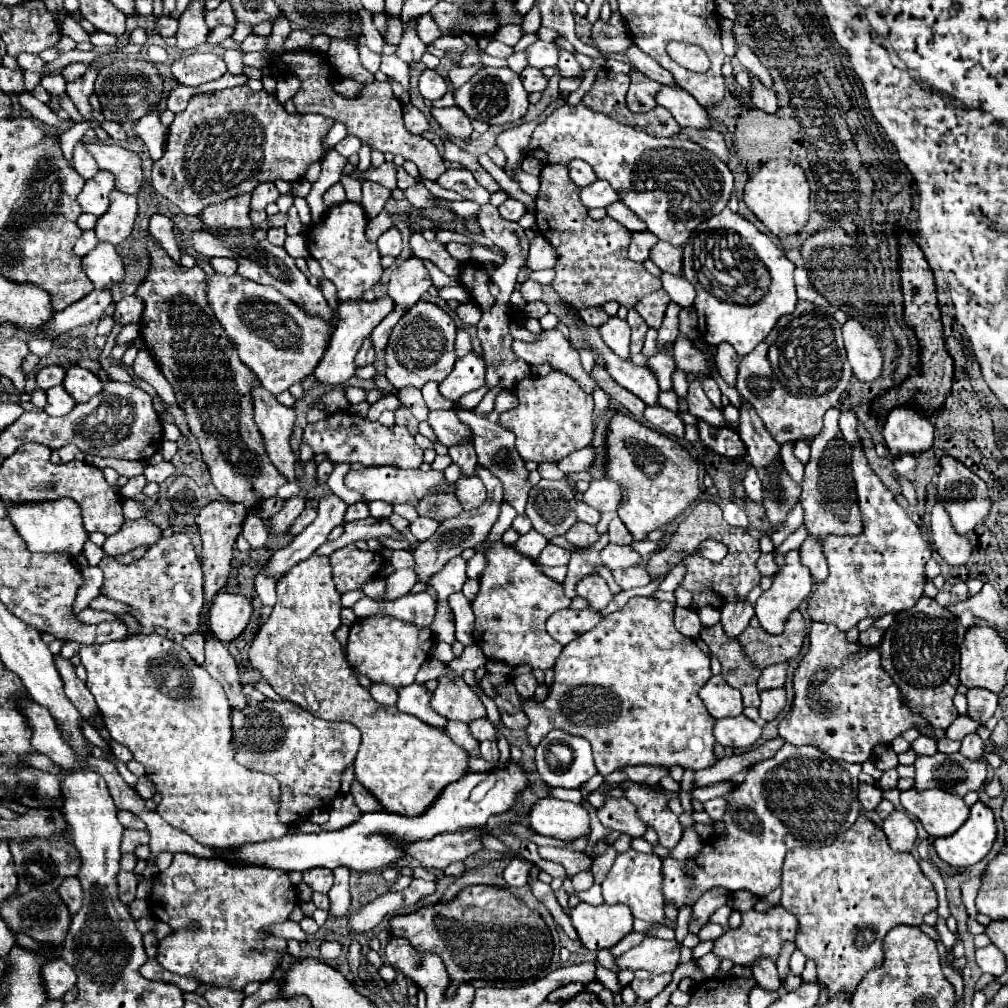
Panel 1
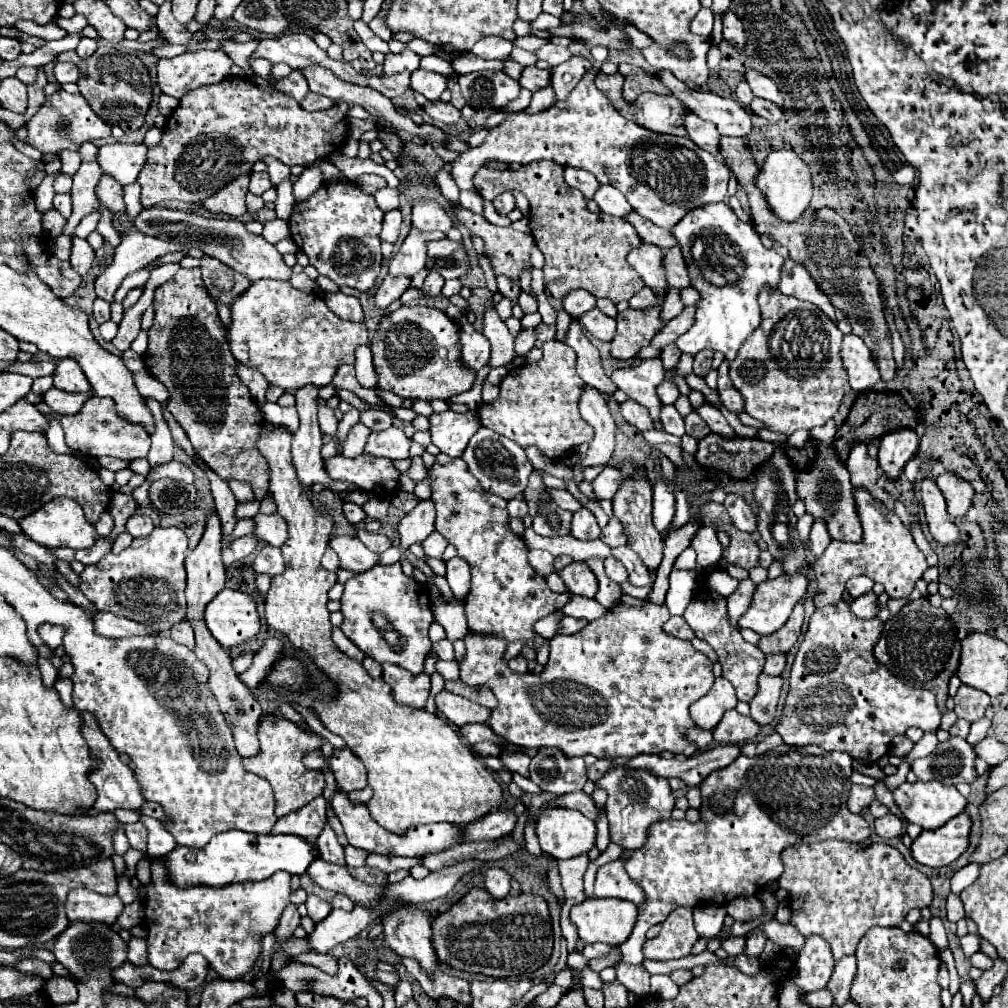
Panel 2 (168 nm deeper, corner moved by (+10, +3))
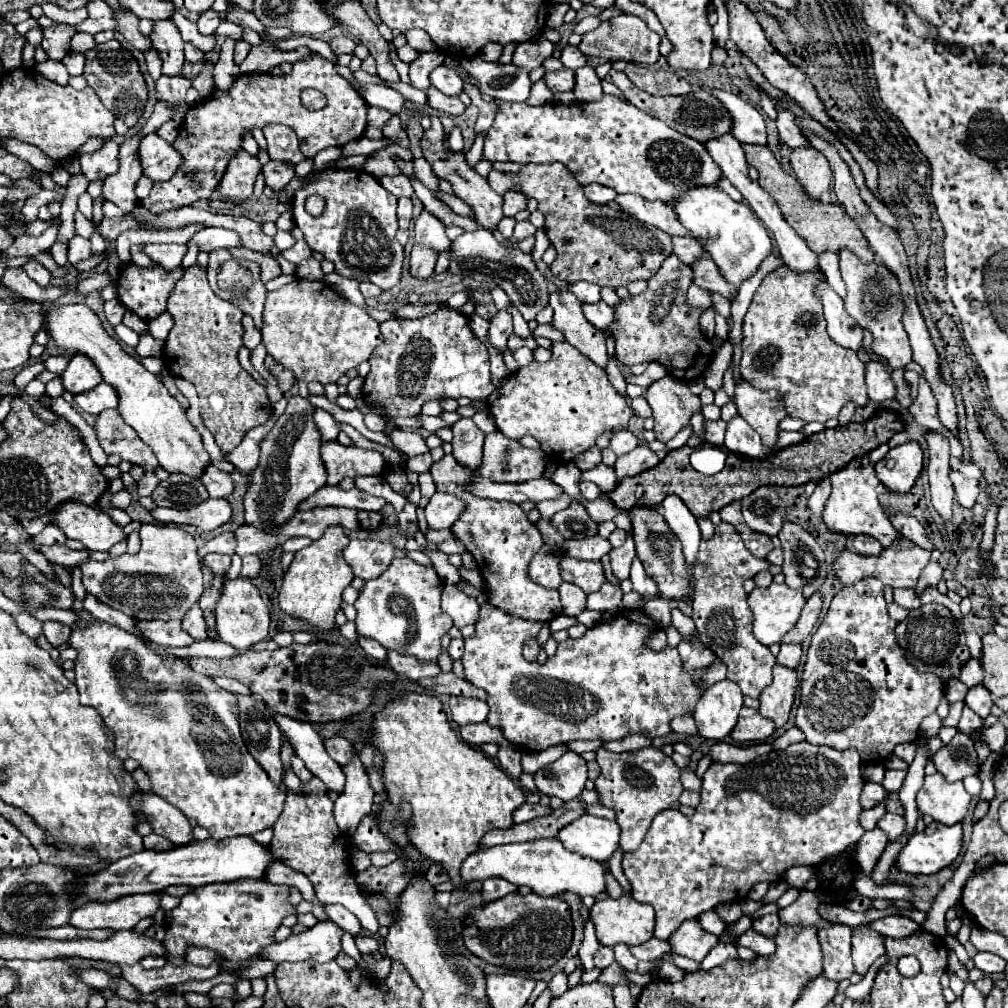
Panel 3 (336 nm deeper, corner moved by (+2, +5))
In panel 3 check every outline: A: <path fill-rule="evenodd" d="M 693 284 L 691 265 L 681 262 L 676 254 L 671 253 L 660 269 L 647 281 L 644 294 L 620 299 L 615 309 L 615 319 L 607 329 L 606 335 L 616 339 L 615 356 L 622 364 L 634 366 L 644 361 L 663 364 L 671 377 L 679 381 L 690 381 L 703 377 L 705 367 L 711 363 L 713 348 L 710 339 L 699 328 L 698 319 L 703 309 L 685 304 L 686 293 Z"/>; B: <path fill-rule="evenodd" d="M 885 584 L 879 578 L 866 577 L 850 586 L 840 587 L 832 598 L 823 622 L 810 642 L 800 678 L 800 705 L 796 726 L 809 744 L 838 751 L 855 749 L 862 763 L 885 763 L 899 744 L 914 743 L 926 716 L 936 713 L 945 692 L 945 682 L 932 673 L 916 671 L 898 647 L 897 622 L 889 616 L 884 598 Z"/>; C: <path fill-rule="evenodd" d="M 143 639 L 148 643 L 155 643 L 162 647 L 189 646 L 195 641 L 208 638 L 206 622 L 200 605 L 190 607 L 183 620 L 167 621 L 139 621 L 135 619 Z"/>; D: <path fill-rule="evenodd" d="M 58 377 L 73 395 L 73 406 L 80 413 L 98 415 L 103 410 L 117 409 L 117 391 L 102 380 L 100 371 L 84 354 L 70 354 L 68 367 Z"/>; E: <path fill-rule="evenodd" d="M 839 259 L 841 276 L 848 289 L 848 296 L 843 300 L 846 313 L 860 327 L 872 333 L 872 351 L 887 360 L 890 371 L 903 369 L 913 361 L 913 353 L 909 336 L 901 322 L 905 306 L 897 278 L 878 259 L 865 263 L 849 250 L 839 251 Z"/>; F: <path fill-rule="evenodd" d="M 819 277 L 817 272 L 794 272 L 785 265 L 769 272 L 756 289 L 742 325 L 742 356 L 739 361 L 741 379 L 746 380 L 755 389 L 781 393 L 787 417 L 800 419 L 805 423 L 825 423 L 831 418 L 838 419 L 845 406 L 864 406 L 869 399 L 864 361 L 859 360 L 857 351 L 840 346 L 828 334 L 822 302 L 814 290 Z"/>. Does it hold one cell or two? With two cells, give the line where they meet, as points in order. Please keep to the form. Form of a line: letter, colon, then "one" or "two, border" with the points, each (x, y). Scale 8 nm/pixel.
A: one
B: one
C: two, border (181, 621), (181, 628), (194, 641)
D: two, border (103, 381), (86, 391), (73, 395)
E: one
F: one

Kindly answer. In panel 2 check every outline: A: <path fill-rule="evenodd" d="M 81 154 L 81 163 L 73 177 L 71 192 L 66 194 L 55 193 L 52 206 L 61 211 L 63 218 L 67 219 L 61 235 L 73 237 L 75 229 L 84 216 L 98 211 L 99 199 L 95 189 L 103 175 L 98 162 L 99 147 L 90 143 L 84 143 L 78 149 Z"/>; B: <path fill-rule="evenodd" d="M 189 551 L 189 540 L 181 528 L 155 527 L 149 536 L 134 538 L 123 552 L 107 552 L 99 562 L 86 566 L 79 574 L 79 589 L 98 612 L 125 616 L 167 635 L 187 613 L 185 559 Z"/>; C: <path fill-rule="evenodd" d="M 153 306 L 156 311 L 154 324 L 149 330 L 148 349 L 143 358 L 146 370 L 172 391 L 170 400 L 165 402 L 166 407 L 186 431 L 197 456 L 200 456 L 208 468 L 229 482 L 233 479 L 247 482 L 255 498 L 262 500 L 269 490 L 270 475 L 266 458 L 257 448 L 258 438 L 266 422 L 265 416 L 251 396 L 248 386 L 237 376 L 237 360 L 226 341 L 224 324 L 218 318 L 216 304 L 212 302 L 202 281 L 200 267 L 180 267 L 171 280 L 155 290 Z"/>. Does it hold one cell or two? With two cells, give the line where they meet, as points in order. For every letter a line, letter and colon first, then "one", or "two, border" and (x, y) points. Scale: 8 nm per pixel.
A: two, border (71, 192), (72, 209), (70, 215), (66, 218)
B: one
C: one

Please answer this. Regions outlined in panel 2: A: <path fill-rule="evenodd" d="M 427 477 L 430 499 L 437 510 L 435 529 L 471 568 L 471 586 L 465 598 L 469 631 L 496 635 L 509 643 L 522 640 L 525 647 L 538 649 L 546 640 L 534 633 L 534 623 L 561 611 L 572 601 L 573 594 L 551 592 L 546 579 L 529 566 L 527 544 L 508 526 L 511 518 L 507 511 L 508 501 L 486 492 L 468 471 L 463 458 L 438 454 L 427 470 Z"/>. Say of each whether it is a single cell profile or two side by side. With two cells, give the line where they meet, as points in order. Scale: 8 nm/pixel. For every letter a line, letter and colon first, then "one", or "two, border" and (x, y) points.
A: one

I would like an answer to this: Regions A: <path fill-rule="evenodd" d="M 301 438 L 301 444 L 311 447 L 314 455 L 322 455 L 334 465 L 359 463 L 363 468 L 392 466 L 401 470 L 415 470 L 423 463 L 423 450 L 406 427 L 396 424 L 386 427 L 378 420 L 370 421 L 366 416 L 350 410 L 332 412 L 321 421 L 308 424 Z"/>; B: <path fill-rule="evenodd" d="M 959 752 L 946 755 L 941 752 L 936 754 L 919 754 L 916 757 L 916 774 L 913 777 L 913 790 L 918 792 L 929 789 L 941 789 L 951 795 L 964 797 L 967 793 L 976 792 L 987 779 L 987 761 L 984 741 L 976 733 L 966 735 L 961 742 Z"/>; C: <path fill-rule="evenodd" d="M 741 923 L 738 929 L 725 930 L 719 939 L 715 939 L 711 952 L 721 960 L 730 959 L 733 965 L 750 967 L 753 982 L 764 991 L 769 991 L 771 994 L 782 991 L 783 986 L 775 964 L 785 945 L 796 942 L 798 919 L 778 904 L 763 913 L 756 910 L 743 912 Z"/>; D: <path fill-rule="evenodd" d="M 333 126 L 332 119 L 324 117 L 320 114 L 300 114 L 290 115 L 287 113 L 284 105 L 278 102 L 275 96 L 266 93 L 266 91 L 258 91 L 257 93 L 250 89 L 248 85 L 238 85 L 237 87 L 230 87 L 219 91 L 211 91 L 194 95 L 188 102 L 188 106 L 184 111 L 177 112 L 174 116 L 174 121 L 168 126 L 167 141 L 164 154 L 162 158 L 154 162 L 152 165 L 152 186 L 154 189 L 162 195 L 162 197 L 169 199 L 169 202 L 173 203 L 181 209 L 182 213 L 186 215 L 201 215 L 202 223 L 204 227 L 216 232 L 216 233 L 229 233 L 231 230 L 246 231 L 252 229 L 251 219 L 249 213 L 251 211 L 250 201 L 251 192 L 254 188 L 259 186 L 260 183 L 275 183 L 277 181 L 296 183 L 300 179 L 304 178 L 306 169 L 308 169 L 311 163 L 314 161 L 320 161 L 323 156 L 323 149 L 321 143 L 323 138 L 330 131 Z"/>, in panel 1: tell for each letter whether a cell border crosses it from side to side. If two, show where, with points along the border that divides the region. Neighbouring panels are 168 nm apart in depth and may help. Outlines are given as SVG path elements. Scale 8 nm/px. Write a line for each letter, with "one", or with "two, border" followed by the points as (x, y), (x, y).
A: one
B: two, border (958, 752), (972, 761), (978, 761), (984, 757)
C: two, border (774, 964), (765, 957), (751, 968)
D: two, border (250, 194), (236, 194), (225, 200), (212, 202), (201, 214)

